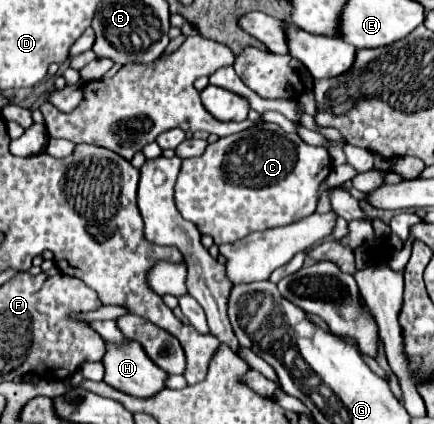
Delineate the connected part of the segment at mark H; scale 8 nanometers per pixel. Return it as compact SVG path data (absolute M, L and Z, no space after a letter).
M138 342L126 346L106 346L108 350L102 358L106 384L134 398L148 398L166 390L166 372L146 356Z

